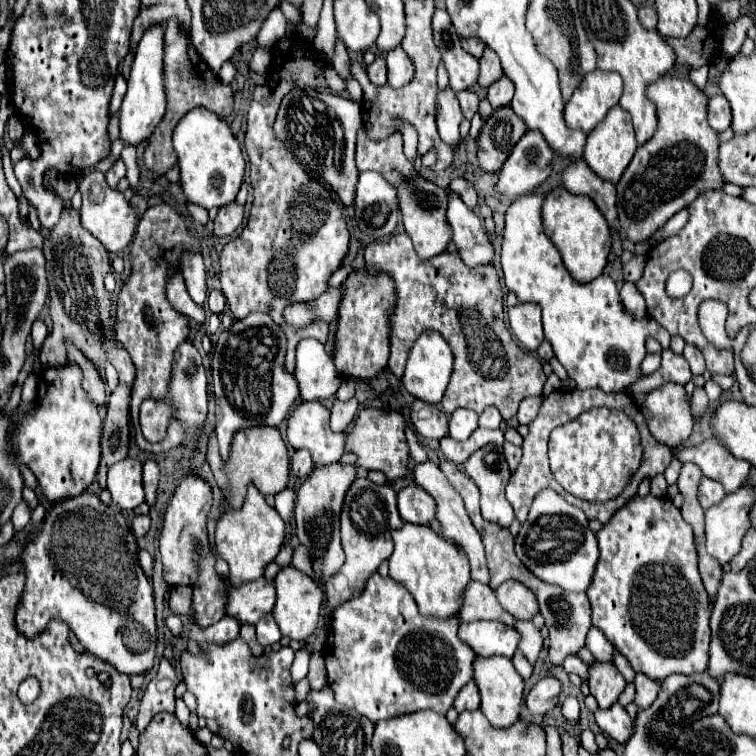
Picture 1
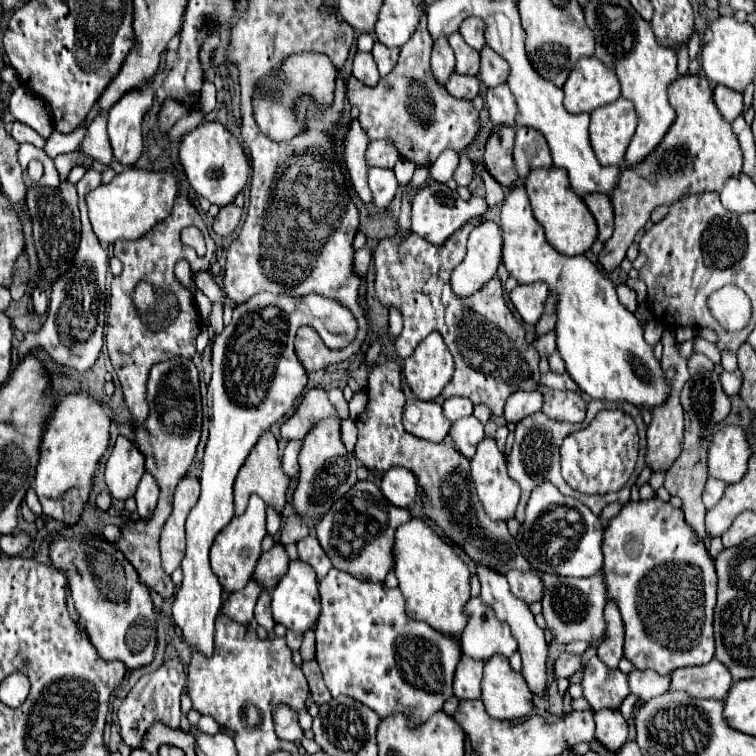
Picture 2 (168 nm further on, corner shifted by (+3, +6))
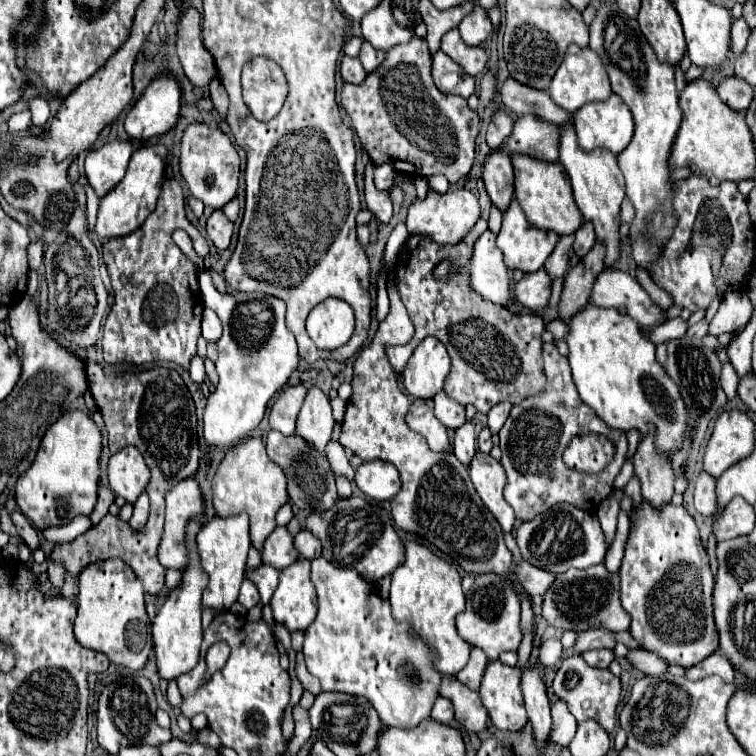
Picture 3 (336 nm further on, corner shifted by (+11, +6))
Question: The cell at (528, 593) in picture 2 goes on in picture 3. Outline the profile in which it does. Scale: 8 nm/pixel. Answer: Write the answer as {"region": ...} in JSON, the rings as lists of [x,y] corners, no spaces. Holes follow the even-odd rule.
{"region":[[[525,561],[517,567],[517,577],[529,595],[543,595],[551,587],[553,579],[557,579],[557,575],[553,575],[551,571],[533,567],[531,563]]]}

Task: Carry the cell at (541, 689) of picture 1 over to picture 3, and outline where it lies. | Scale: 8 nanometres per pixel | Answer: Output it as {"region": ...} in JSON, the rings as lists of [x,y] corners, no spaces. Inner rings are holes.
{"region":[[[593,629],[593,631],[585,631],[579,635],[577,643],[575,643],[575,651],[587,651],[587,649],[595,649],[595,647],[607,647],[607,649],[615,649],[617,641],[615,641],[615,633],[609,629]]]}

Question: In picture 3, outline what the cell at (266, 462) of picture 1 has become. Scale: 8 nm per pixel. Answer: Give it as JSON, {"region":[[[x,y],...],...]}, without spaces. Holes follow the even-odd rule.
{"region":[[[247,435],[237,443],[237,447],[229,447],[229,451],[225,451],[213,477],[213,509],[219,517],[231,517],[245,511],[251,519],[251,543],[259,553],[267,535],[277,527],[275,513],[287,501],[285,475],[281,467],[269,459],[265,443],[257,435]]]}

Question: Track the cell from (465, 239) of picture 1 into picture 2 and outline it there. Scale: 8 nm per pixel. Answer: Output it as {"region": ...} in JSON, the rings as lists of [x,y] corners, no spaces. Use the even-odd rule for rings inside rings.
{"region":[[[491,219],[481,221],[467,239],[467,255],[461,267],[451,275],[451,287],[457,295],[467,297],[481,289],[497,271],[501,259],[503,239],[499,225]]]}

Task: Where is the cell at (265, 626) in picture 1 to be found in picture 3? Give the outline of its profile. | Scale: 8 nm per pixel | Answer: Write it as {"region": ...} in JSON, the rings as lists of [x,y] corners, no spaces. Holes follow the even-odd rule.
{"region":[[[243,579],[243,583],[241,583],[239,603],[247,609],[259,605],[259,591],[257,591],[257,587],[253,587],[253,583],[249,583],[249,579]]]}

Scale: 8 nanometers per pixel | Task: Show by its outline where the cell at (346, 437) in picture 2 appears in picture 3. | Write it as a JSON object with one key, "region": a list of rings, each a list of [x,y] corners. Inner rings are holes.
{"region":[[[329,441],[325,445],[325,453],[327,453],[327,459],[329,459],[335,475],[351,475],[353,473],[353,467],[345,455],[345,449],[337,441]]]}

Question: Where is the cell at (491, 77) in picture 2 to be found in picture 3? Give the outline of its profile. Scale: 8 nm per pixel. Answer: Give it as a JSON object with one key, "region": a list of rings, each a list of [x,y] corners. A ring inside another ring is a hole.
{"region":[[[511,77],[501,87],[501,99],[507,111],[515,113],[517,117],[533,113],[549,123],[565,123],[565,119],[571,119],[571,113],[557,107],[547,91],[525,87]]]}

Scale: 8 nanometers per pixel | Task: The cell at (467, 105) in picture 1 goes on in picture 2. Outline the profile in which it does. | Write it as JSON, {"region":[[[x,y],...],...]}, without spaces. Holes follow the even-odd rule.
{"region":[[[453,73],[449,83],[449,93],[457,99],[475,99],[479,95],[479,79],[477,77],[465,77],[465,75],[457,75]]]}

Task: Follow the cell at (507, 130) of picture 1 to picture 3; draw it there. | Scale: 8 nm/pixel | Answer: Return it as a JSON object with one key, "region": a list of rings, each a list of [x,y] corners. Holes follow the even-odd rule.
{"region":[[[495,151],[489,155],[483,167],[483,181],[491,203],[505,211],[513,199],[513,167],[505,151]]]}

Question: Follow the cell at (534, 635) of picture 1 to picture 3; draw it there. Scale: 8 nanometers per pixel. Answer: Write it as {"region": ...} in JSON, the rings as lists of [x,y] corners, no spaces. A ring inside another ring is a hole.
{"region":[[[525,665],[521,689],[523,689],[523,697],[525,697],[525,707],[529,713],[529,723],[533,727],[535,747],[541,751],[543,745],[549,741],[551,709],[549,709],[547,689],[545,689],[545,683],[543,683],[539,671],[537,671],[537,665],[533,669],[529,669],[529,665]]]}

